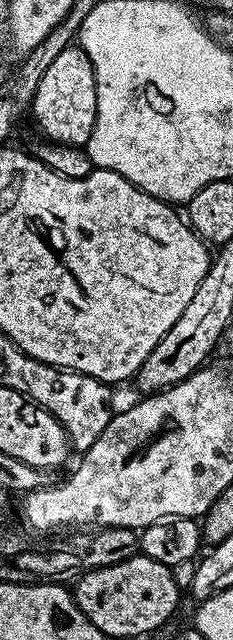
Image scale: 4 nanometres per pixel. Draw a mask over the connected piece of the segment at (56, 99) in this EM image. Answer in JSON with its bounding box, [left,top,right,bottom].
[30,46,96,148]

